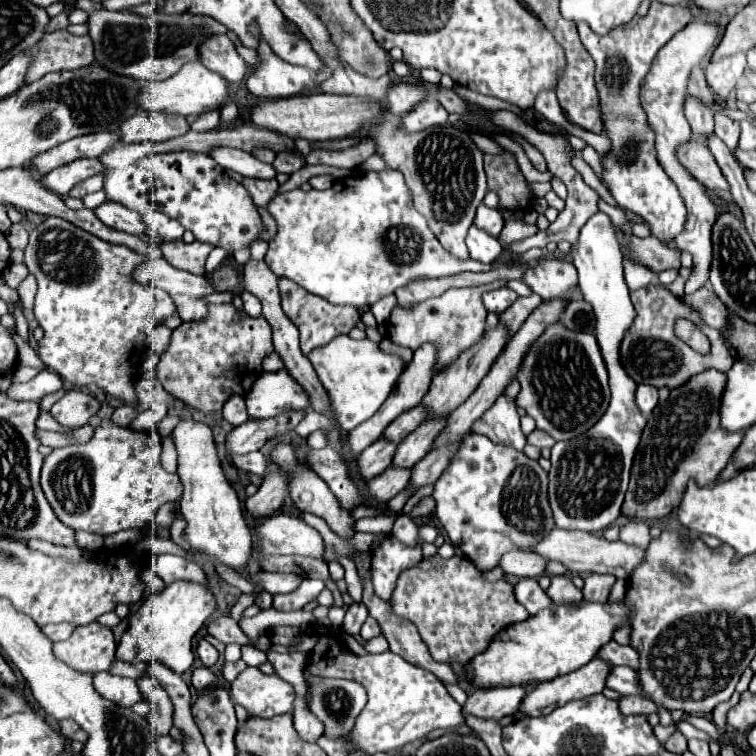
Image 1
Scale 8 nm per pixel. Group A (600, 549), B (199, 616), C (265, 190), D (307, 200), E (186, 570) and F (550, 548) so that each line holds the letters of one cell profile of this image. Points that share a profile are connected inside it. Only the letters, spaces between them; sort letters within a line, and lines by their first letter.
A F
B
C
D
E

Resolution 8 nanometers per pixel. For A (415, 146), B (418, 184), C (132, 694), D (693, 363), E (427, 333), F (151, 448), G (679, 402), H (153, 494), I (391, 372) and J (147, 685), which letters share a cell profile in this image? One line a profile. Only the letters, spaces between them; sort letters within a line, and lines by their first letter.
A B
C
D
E
F H
G
I
J

